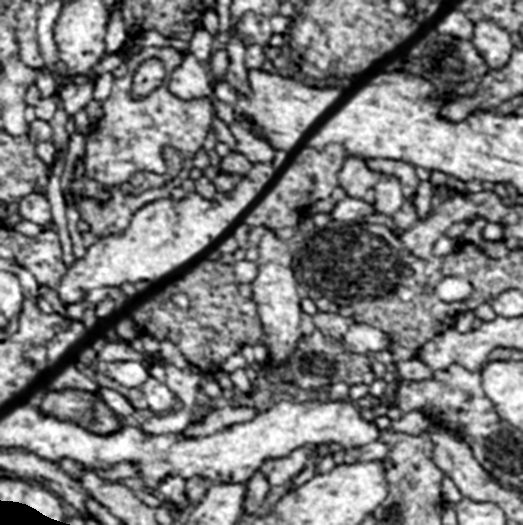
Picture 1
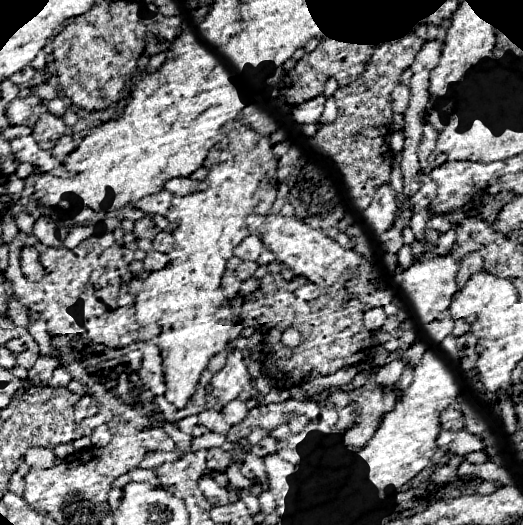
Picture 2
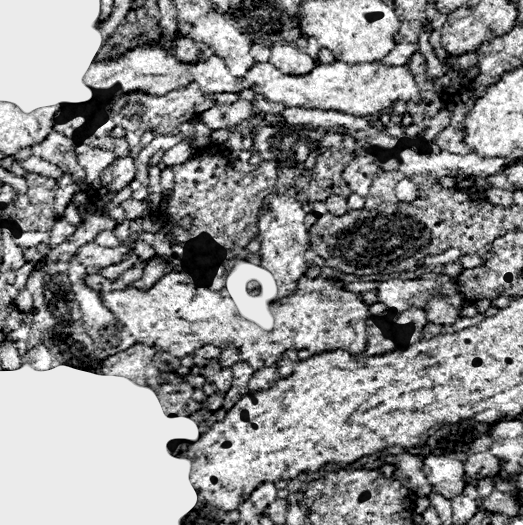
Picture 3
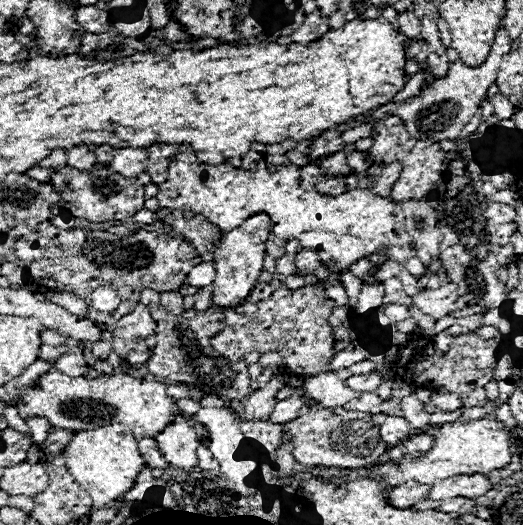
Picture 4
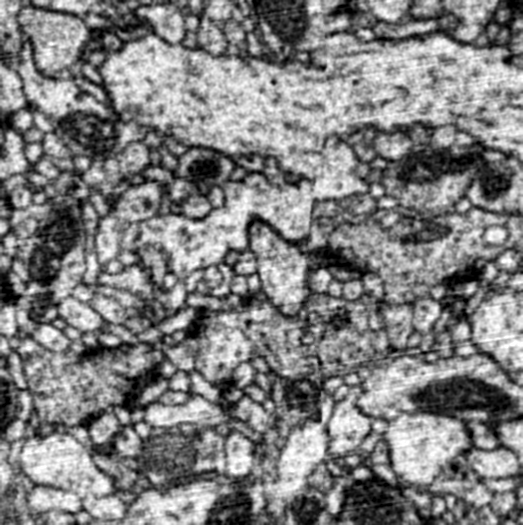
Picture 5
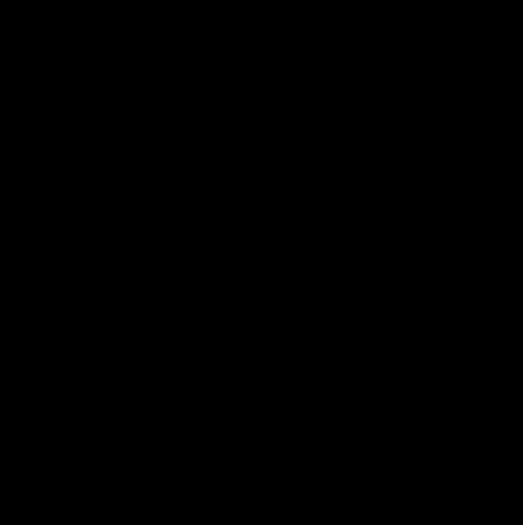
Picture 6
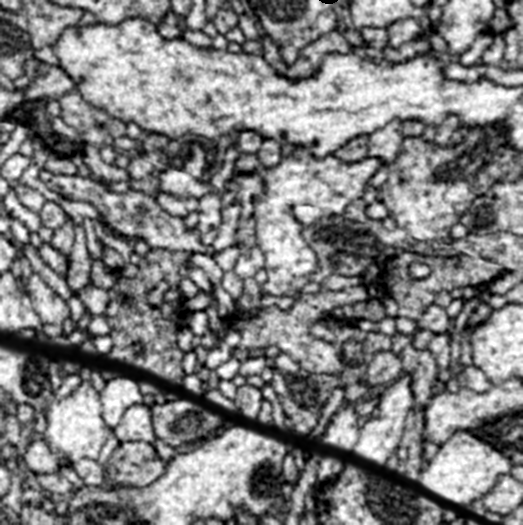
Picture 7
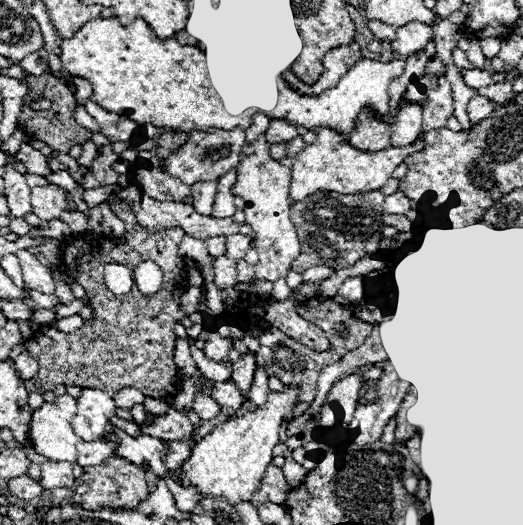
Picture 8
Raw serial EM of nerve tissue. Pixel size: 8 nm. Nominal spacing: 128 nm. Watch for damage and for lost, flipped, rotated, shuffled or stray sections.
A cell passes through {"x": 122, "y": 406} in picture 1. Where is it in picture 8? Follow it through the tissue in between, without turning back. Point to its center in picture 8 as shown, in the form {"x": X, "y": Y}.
{"x": 92, "y": 453}

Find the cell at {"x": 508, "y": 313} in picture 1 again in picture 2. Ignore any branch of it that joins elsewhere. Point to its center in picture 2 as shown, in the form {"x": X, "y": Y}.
{"x": 402, "y": 96}

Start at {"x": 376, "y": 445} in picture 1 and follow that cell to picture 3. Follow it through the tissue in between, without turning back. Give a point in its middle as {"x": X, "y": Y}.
{"x": 401, "y": 52}

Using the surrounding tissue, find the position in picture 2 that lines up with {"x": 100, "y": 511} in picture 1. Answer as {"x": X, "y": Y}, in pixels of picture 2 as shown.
{"x": 420, "y": 520}

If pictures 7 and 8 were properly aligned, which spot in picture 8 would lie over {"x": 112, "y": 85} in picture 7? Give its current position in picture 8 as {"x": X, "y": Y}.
{"x": 128, "y": 83}

